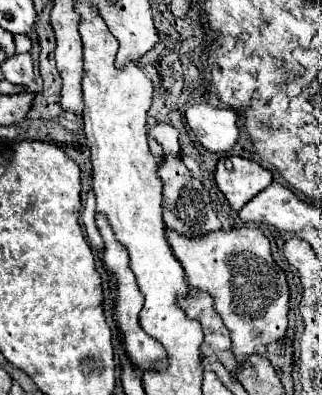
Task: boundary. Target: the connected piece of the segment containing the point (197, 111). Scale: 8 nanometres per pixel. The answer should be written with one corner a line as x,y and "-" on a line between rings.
208,103
192,105
186,109
186,121
196,141
214,153
230,151
240,137
238,113
234,109
220,109

